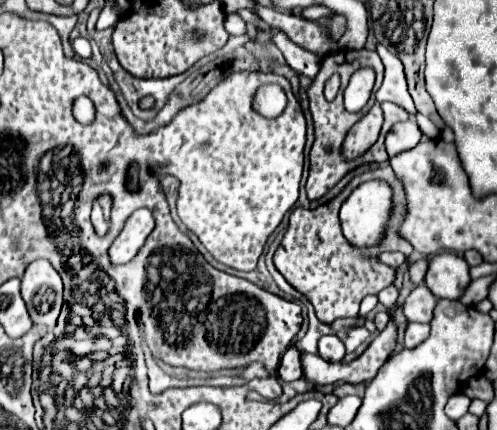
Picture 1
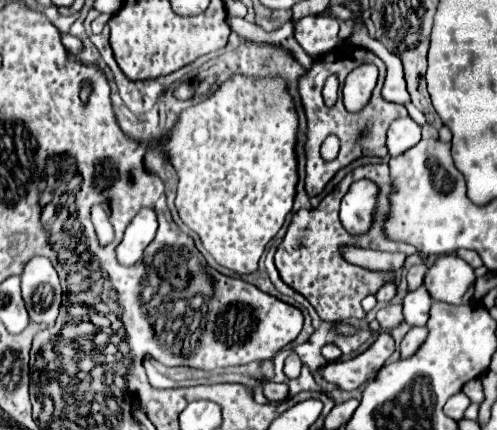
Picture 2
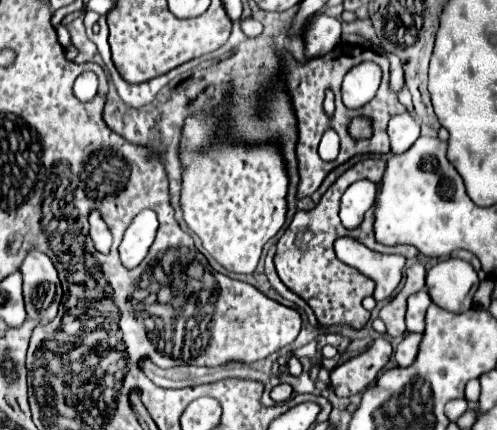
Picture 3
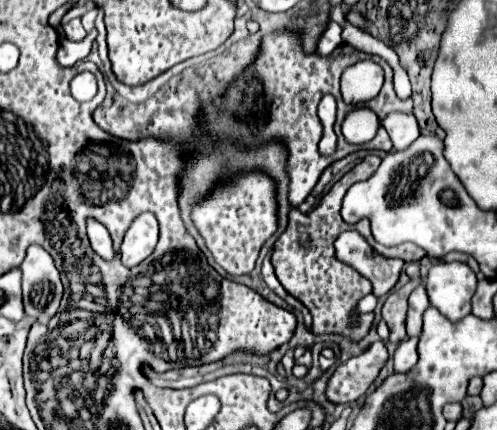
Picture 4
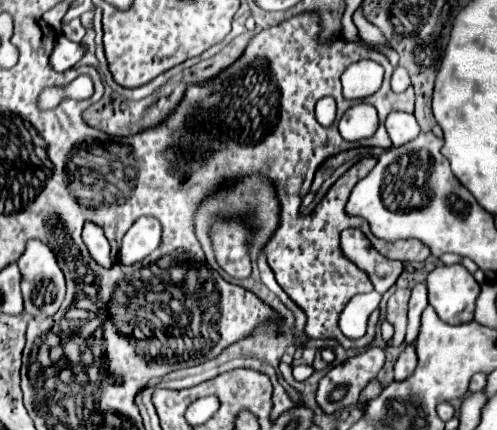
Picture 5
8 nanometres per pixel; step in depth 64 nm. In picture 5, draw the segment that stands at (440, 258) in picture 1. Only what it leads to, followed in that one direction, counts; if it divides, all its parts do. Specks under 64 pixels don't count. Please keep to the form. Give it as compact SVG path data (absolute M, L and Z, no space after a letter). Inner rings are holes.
M460 264L438 266L428 274L428 300L436 314L452 326L474 320L480 284Z

